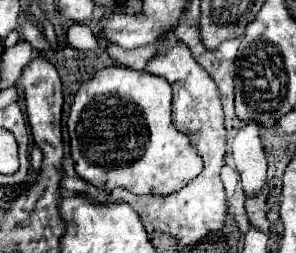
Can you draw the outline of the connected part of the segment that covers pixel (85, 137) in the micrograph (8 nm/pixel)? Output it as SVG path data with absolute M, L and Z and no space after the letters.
M127 67L97 71L75 93L67 129L71 137L75 171L81 179L105 193L113 191L115 187L125 187L135 195L169 195L187 185L203 169L203 161L191 147L187 135L179 133L171 123L171 85L163 77L147 71L133 71Z

